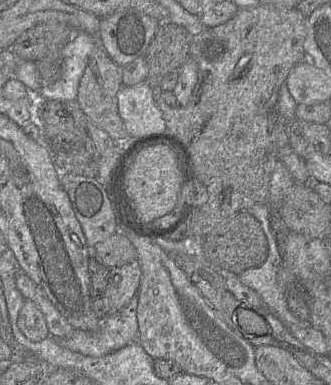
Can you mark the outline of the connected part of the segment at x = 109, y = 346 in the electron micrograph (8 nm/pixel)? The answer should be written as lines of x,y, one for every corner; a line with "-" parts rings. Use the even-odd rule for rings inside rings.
136,294
125,308
103,319
96,331
75,330
71,337
56,341
62,347
86,356
99,357
116,352
137,342
137,305

